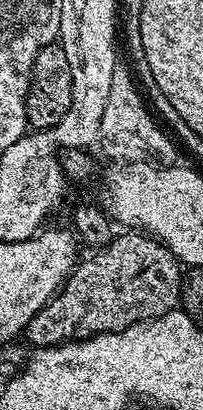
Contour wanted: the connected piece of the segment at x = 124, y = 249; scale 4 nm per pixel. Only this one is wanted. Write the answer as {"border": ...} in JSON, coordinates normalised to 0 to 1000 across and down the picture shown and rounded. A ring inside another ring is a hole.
{"border":[[[685,561],[596,568],[596,576],[591,568],[557,573],[552,588],[512,605],[468,607],[438,634],[399,632],[355,671],[320,683],[315,700],[236,734],[236,749],[143,785],[128,822],[163,851],[251,849],[261,839],[473,820],[488,810],[591,810],[635,790],[768,780],[882,744],[897,646],[867,622],[808,593]]]}

